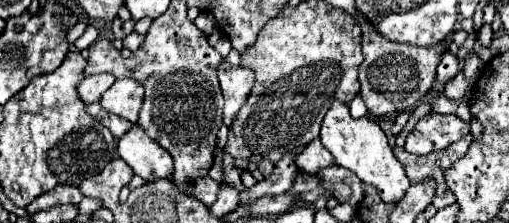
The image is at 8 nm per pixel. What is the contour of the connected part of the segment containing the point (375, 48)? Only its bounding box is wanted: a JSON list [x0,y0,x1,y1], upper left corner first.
[358,20,448,116]

